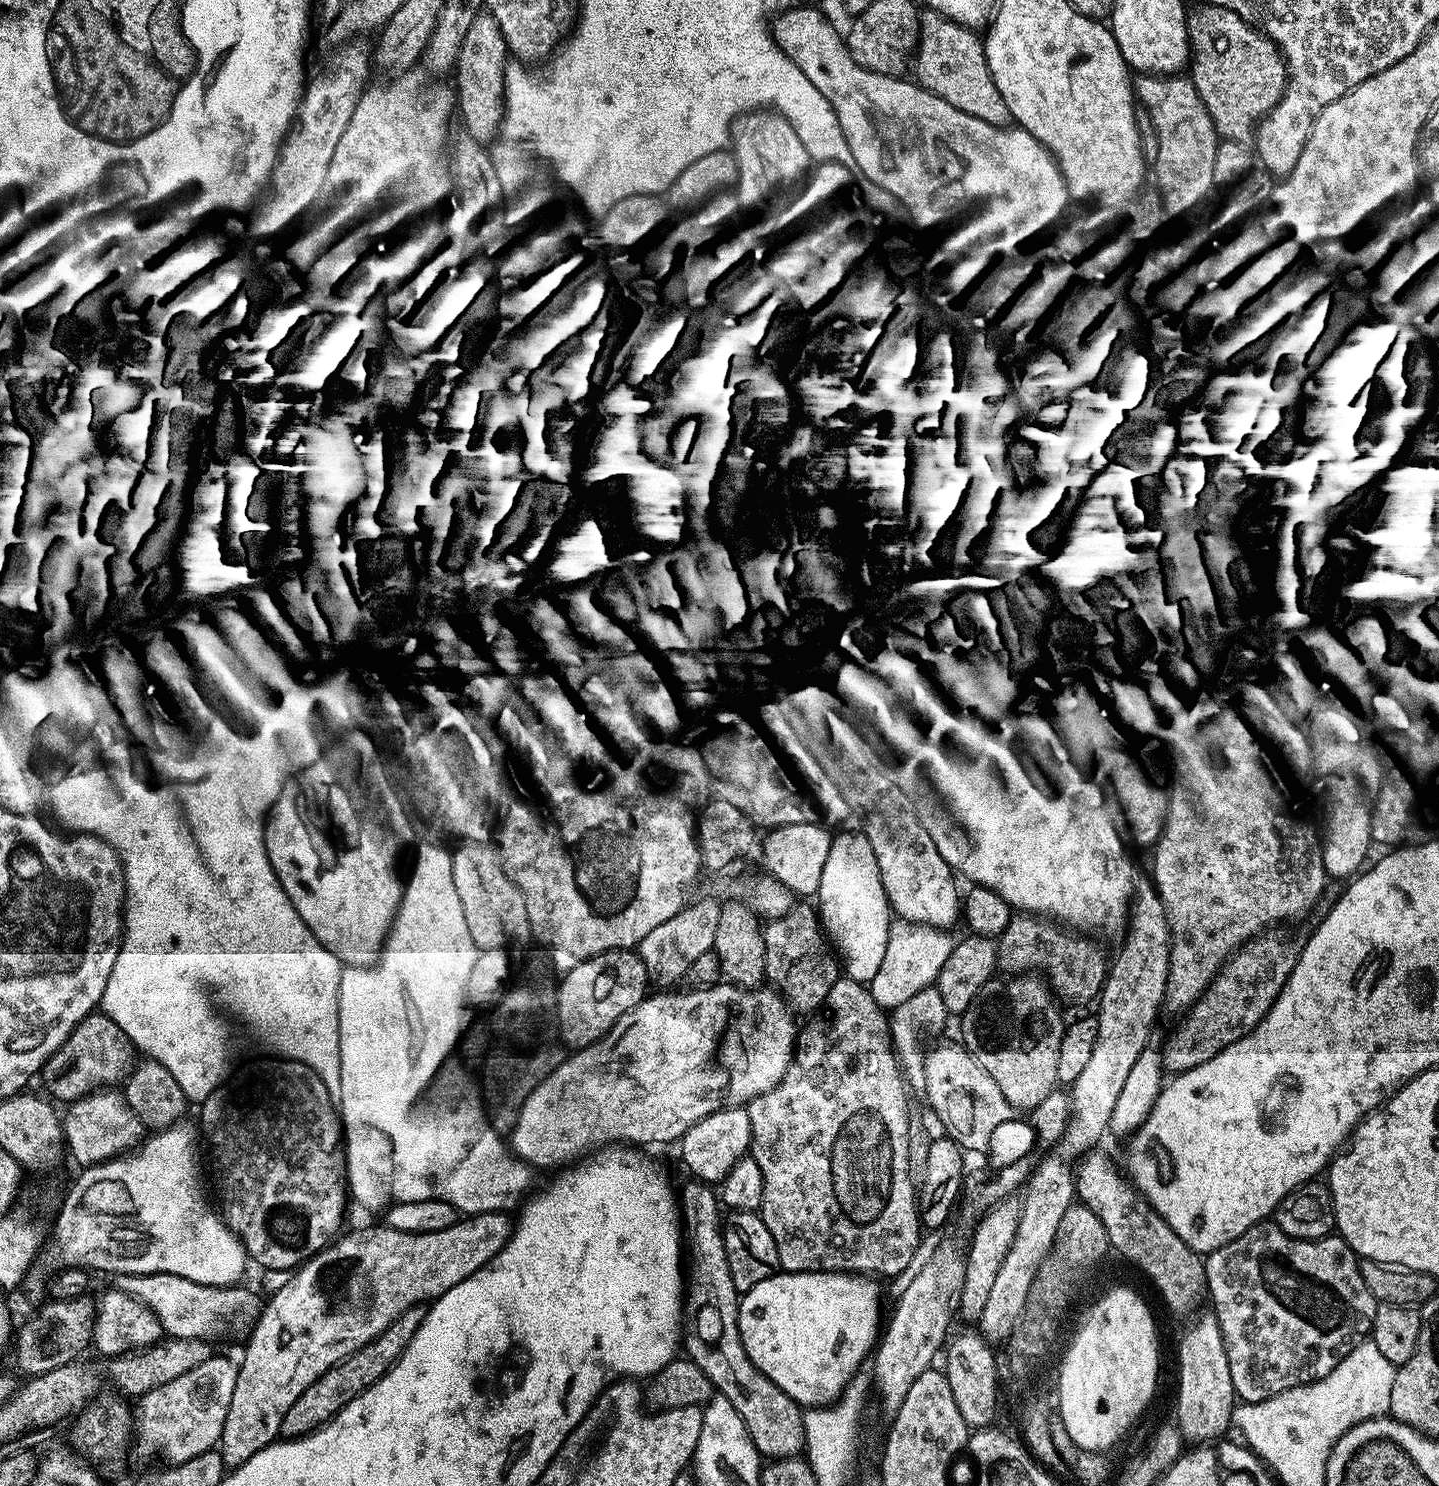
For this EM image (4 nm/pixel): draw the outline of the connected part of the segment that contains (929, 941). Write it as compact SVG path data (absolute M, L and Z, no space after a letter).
M897 919L889 927L886 956L882 958L882 966L878 966L878 974L874 974L870 985L876 1003L885 1010L891 1010L909 1001L923 988L935 985L942 966L946 966L946 958L950 958L952 953L952 934L943 928L908 924Z

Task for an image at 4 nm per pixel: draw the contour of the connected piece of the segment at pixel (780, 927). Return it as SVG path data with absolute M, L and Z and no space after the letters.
M808 902L793 903L791 910L762 928L764 975L767 983L786 1001L793 1013L812 1014L823 1005L830 986L841 979L842 968L822 931L815 907Z

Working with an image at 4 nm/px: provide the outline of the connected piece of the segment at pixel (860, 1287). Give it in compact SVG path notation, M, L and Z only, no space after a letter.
M777 1271L775 1276L766 1278L758 1282L749 1292L743 1293L740 1298L740 1313L738 1314L738 1330L742 1338L742 1346L754 1366L778 1386L786 1395L798 1405L808 1408L818 1408L827 1406L839 1400L844 1388L857 1375L860 1363L867 1361L873 1355L874 1349L878 1343L878 1337L882 1332L882 1316L880 1320L880 1288L875 1279L869 1278L864 1274L853 1274L850 1272L785 1272Z

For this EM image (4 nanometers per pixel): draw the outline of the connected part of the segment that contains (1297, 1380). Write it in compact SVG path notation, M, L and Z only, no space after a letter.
M1261 1222L1255 1224L1250 1230L1246 1230L1246 1234L1234 1238L1234 1242L1207 1253L1204 1266L1207 1280L1206 1292L1208 1296L1212 1295L1213 1309L1211 1308L1211 1311L1214 1313L1216 1321L1220 1323L1222 1330L1226 1358L1230 1362L1230 1378L1234 1382L1237 1397L1245 1404L1257 1404L1291 1388L1312 1384L1316 1380L1326 1378L1326 1374L1330 1374L1330 1370L1334 1370L1334 1366L1338 1366L1338 1362L1342 1358L1346 1358L1346 1354L1350 1354L1352 1347L1363 1342L1371 1333L1372 1320L1380 1305L1379 1301L1374 1298L1374 1294L1370 1294L1370 1290L1366 1290L1366 1282L1362 1282L1360 1260L1356 1253L1339 1234L1326 1236L1323 1240L1295 1240L1276 1227L1275 1223Z

